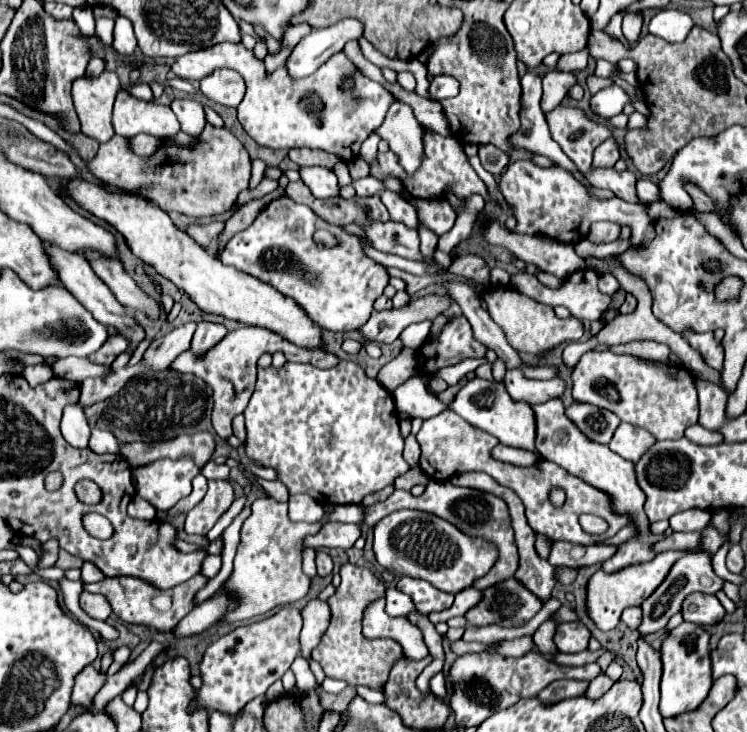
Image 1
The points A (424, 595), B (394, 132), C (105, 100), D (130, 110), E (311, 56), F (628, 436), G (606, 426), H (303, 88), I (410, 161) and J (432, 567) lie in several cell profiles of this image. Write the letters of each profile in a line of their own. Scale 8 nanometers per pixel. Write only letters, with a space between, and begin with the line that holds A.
A
B I
C
D
E
F
G
H
J

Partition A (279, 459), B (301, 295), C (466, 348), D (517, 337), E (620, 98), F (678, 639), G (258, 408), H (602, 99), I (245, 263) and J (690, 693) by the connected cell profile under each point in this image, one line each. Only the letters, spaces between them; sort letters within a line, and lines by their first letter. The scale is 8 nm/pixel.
A G
B I
C
D
E H
F J

